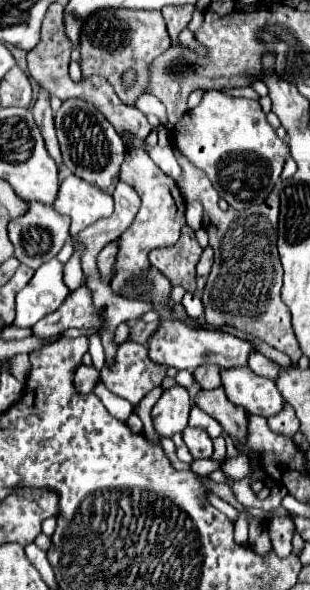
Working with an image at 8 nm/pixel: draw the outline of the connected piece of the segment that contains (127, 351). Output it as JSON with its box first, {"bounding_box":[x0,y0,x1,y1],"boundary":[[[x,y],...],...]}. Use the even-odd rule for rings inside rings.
{"bounding_box":[101,342,168,405],"boundary":[[[126,342],[118,346],[114,364],[103,367],[101,379],[112,394],[137,405],[152,388],[162,384],[166,372],[168,366],[154,362],[148,356],[146,346],[138,342]]]}

